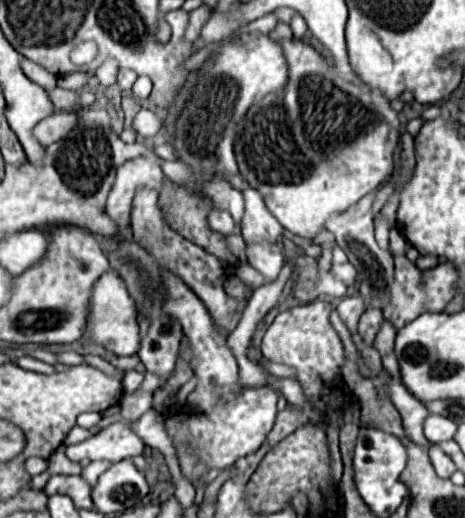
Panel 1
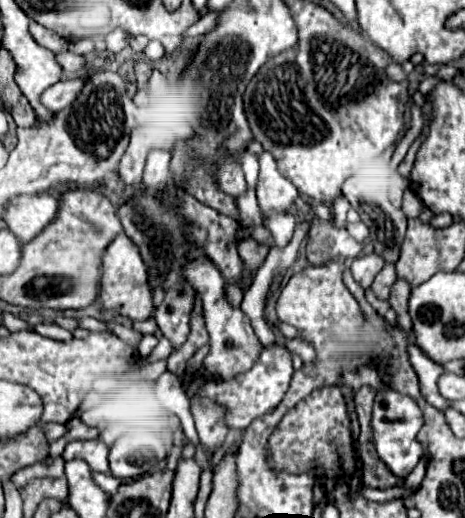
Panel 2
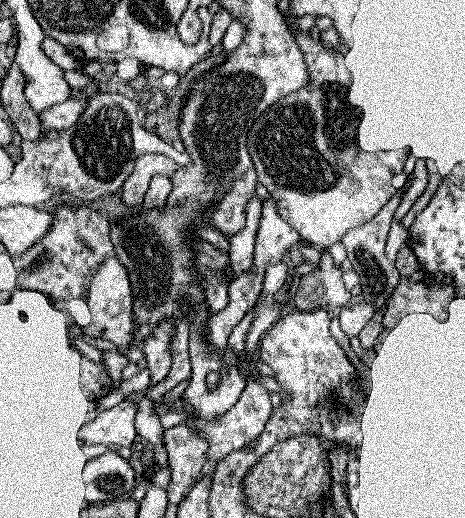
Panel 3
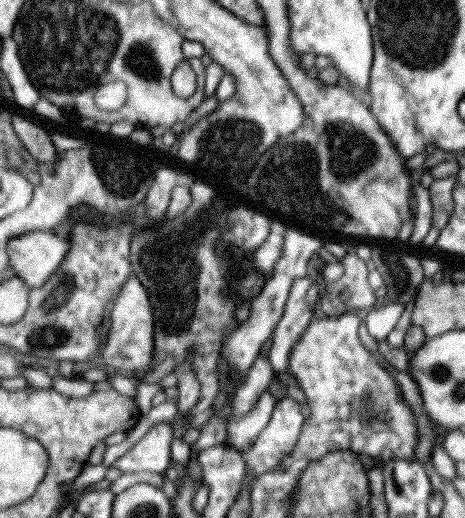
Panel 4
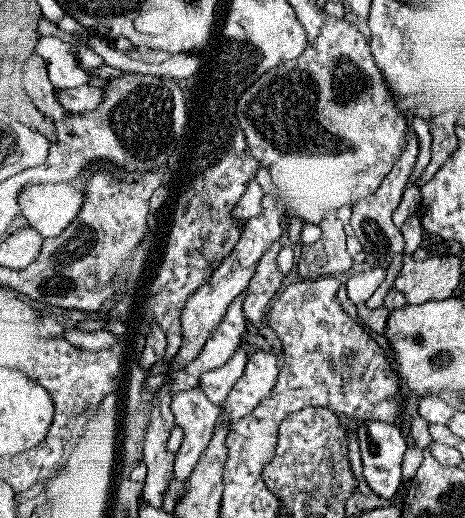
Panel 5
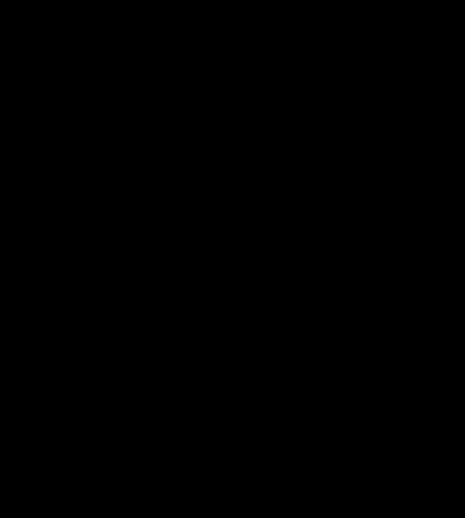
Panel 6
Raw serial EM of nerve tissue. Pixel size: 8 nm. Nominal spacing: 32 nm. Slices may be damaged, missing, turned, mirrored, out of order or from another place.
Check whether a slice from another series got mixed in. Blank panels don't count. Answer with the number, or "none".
none

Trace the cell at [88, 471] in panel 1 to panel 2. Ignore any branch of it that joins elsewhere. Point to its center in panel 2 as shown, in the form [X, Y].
[110, 435]

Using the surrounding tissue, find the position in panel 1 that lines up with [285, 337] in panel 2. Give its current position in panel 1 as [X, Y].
[270, 375]

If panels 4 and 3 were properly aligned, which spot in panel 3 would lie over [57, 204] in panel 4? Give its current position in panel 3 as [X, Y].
[38, 178]

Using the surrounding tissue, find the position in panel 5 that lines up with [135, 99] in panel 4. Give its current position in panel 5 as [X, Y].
[180, 26]

